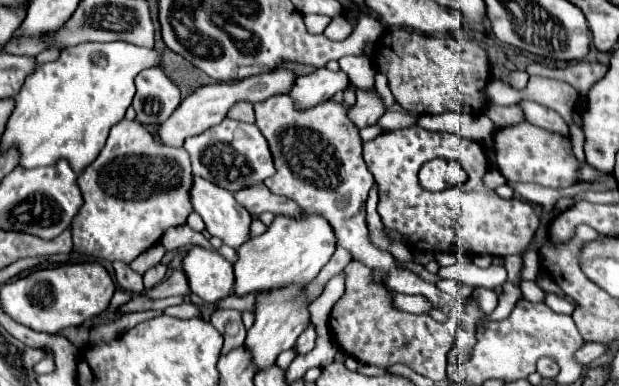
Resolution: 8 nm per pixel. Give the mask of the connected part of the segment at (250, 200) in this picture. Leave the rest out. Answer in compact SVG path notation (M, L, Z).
M264 183L252 185L250 189L242 189L234 197L252 217L260 215L260 211L270 211L274 215L284 215L290 219L300 217L300 213L302 213L302 209L294 201L280 197L280 195L274 195Z

